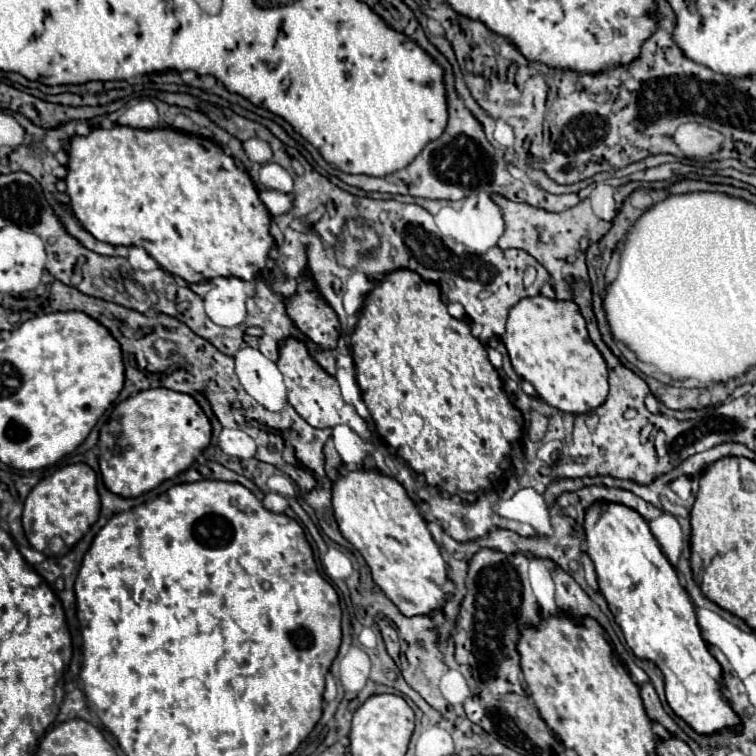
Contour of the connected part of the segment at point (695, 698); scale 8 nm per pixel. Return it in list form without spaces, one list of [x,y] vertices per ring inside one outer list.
[[[595,501],[585,509],[583,527],[585,527],[587,555],[595,565],[599,591],[605,597],[617,625],[621,627],[629,649],[639,659],[649,659],[663,671],[669,707],[679,717],[683,717],[697,733],[713,733],[715,729],[723,729],[723,725],[735,725],[739,717],[731,713],[731,705],[727,705],[727,701],[723,701],[723,695],[719,693],[719,673],[721,673],[719,663],[709,653],[707,643],[701,637],[701,629],[695,619],[693,603],[687,597],[685,589],[679,585],[677,573],[663,555],[663,551],[659,549],[659,543],[655,541],[647,521],[627,505]]]

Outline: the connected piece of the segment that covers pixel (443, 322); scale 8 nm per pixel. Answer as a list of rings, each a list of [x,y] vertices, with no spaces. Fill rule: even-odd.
[[[397,269],[397,271],[385,273],[383,279],[373,283],[373,289],[365,297],[365,305],[361,307],[359,319],[357,319],[357,323],[353,327],[353,333],[351,333],[351,351],[353,351],[353,361],[355,361],[355,379],[357,379],[357,385],[361,389],[363,401],[365,401],[369,413],[371,413],[371,419],[375,423],[377,433],[381,435],[383,441],[387,441],[391,447],[397,449],[399,457],[405,463],[409,463],[409,467],[413,467],[417,473],[425,475],[427,485],[439,487],[441,491],[445,491],[449,495],[459,495],[463,501],[475,501],[485,489],[493,487],[493,479],[497,475],[505,475],[505,471],[499,469],[499,463],[501,463],[503,457],[509,457],[511,445],[521,439],[523,417],[521,417],[519,409],[515,409],[515,405],[511,403],[511,399],[505,391],[503,379],[499,377],[497,369],[489,363],[483,343],[477,337],[471,335],[471,327],[465,321],[449,315],[447,305],[441,301],[439,283],[425,281],[423,277],[419,277],[419,273],[415,273],[411,269]]]

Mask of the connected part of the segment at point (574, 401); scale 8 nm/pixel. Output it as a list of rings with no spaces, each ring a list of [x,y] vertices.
[[[543,295],[523,297],[509,311],[503,343],[517,375],[529,381],[551,407],[585,415],[605,401],[609,389],[607,365],[589,339],[585,319],[575,301],[557,301]]]

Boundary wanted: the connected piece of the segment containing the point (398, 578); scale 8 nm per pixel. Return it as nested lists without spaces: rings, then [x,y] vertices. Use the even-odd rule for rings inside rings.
[[[377,469],[339,473],[331,487],[331,503],[343,537],[363,555],[373,581],[403,615],[429,615],[443,607],[445,595],[437,583],[447,581],[447,565],[425,519],[393,477]]]

